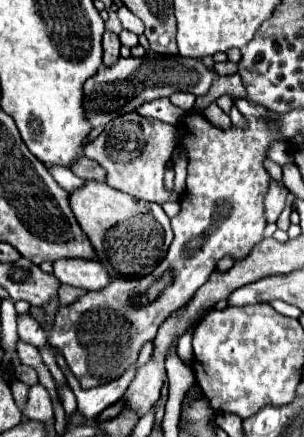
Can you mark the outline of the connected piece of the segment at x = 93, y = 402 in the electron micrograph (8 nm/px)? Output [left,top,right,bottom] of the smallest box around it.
[56,352,135,421]

